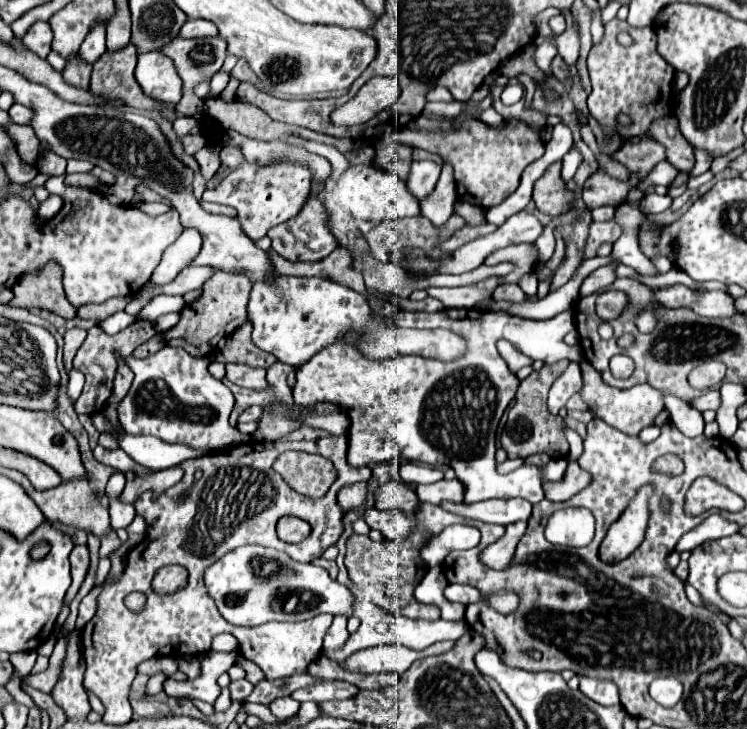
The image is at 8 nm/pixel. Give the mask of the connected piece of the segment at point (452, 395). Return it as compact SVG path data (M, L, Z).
M402 310L396 318L398 326L404 328L432 328L440 326L446 328L466 340L466 352L462 358L454 362L442 362L422 356L396 356L382 362L366 360L356 348L350 348L346 344L334 344L324 348L316 358L312 358L308 364L300 366L296 370L296 386L292 390L294 402L302 408L314 408L316 404L330 402L336 404L342 412L350 418L348 428L348 462L352 466L366 466L370 462L388 462L394 458L406 458L406 460L418 460L430 466L450 466L456 470L456 476L466 486L466 502L480 502L490 498L528 498L532 504L544 500L542 490L542 478L548 476L550 482L562 480L568 462L552 458L548 462L546 470L540 470L532 464L522 464L518 470L510 472L508 476L500 476L496 472L496 462L492 462L492 456L486 456L484 470L478 470L478 442L496 442L496 426L500 422L498 410L506 410L510 400L516 394L516 388L520 384L518 376L508 370L508 364L496 350L496 342L500 338L506 338L508 342L516 344L520 350L524 350L526 356L534 360L544 360L546 364L558 362L562 356L574 362L582 360L580 346L568 346L564 342L564 336L576 328L574 310L560 312L558 316L550 320L526 320L518 316L510 316L506 312L486 312L486 310L440 310L434 314L428 312L406 312Z

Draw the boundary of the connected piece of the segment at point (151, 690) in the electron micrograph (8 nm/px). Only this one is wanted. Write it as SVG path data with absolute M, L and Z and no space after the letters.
M154 674L154 676L148 680L148 684L146 684L146 696L158 694L158 692L162 690L162 682L164 682L164 680L166 680L164 674Z

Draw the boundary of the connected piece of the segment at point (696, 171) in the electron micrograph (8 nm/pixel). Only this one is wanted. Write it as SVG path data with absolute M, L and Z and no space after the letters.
M694 150L694 152L696 152L696 164L694 164L694 168L687 173L688 176L700 176L700 174L704 174L706 170L710 170L710 158L704 156L704 150Z

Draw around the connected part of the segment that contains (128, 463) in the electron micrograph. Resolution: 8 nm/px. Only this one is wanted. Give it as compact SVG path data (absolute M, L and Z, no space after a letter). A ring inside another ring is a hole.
M96 446L94 448L94 458L98 460L98 462L102 462L102 464L106 464L106 466L112 466L112 468L118 468L118 470L124 470L124 472L128 472L128 470L132 470L134 474L150 474L152 470L146 470L144 466L140 466L140 464L136 464L132 458L128 458L128 454L124 452L124 450L106 450L106 448L102 448L102 446Z

